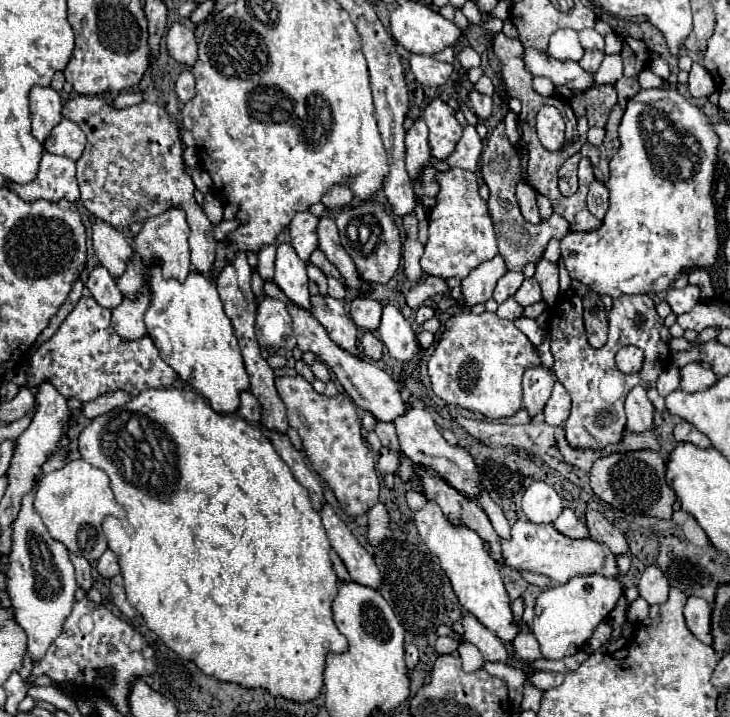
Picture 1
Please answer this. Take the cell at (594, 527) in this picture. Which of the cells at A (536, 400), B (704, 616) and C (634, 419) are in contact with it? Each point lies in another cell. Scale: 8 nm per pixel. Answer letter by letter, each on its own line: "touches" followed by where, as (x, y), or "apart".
A: apart
B: apart
C: apart

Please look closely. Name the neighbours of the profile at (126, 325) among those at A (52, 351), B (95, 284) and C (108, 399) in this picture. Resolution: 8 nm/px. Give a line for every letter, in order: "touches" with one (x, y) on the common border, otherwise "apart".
A: touches (118, 333)
B: touches (118, 304)
C: apart

